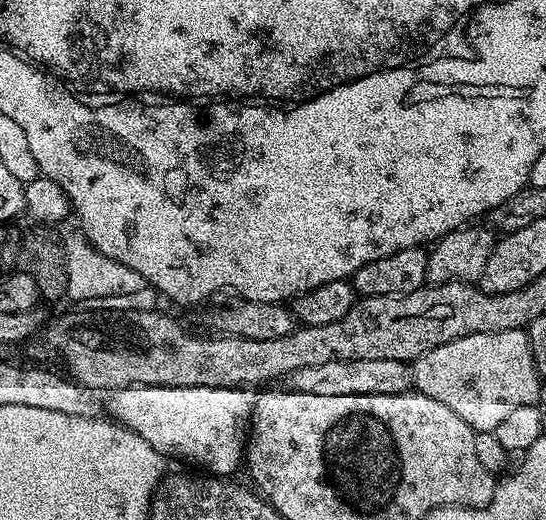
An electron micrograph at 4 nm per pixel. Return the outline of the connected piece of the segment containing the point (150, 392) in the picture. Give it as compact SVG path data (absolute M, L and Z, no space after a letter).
M124 386L114 388L109 391L110 394L106 398L106 406L104 402L104 410L106 410L113 421L123 425L127 430L136 432L144 440L148 440L148 444L152 444L152 448L156 448L156 452L160 452L167 459L169 458L187 458L190 462L195 462L198 466L203 466L203 471L209 472L214 476L230 476L237 466L241 467L244 462L244 447L248 437L248 427L250 424L250 412L252 409L251 395L246 395L247 391L242 388L231 388L229 386Z

